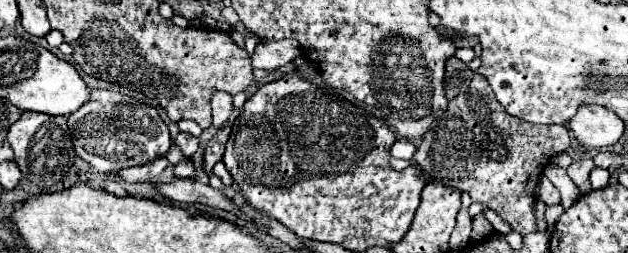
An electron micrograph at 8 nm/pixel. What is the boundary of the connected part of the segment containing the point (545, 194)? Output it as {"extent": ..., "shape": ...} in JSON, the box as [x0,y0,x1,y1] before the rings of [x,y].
{"extent":[537,178,559,206],"shape":[[[541,178],[537,184],[537,198],[543,200],[547,206],[559,204],[559,192],[551,186],[551,182],[547,182],[547,178]]]}

